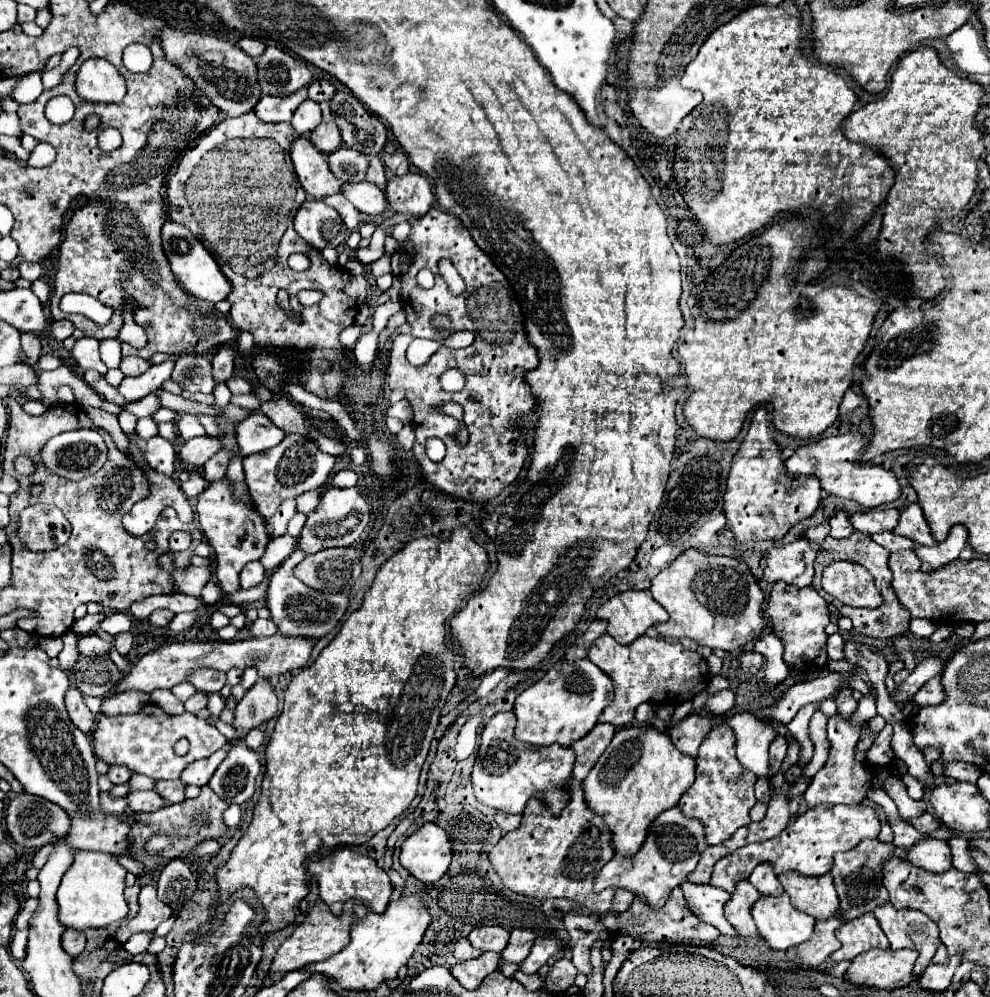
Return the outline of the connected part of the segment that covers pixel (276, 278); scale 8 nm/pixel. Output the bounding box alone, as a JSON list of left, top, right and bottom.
[223,224,357,398]

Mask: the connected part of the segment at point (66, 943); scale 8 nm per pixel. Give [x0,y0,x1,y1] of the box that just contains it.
[63,928,85,958]

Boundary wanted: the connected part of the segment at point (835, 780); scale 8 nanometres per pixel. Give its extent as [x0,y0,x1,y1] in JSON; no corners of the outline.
[805,694,877,808]

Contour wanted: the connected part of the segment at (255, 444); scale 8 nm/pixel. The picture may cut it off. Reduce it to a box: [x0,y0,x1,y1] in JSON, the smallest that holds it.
[237,414,285,456]

